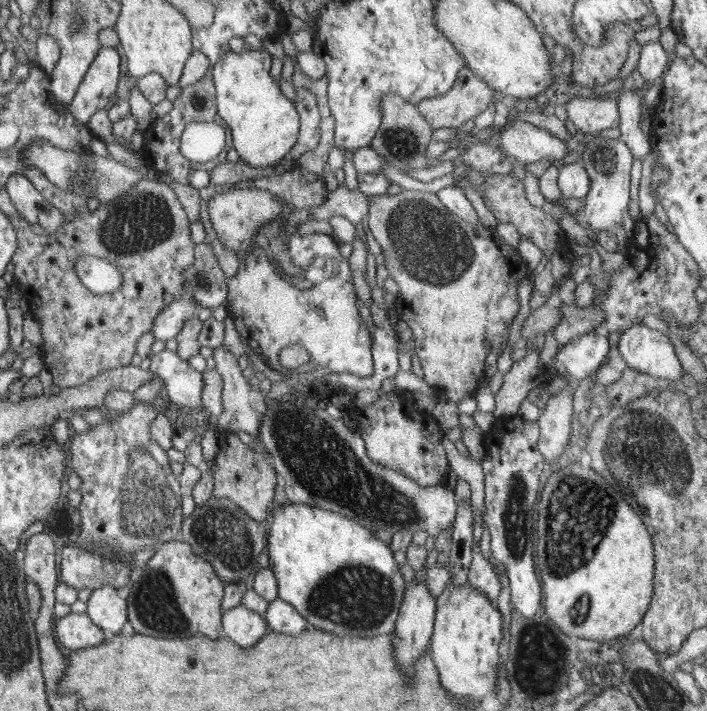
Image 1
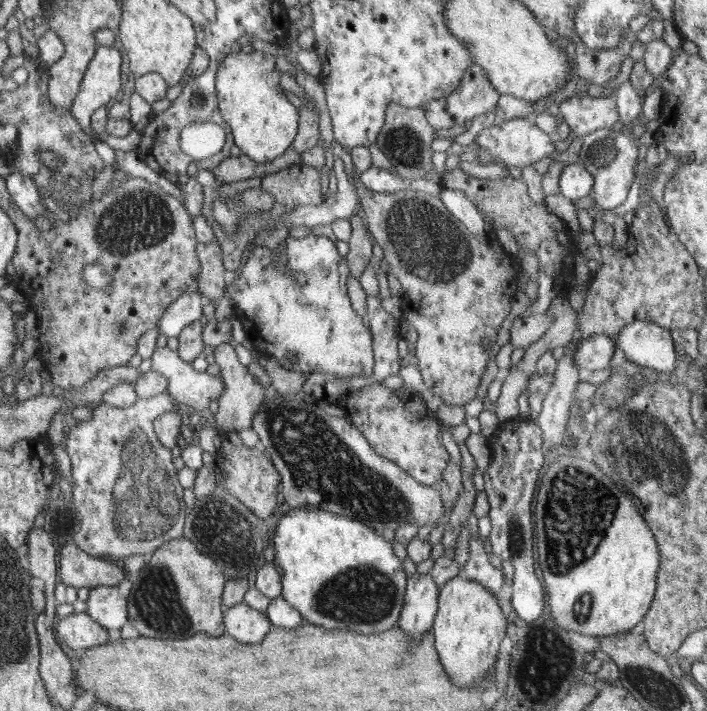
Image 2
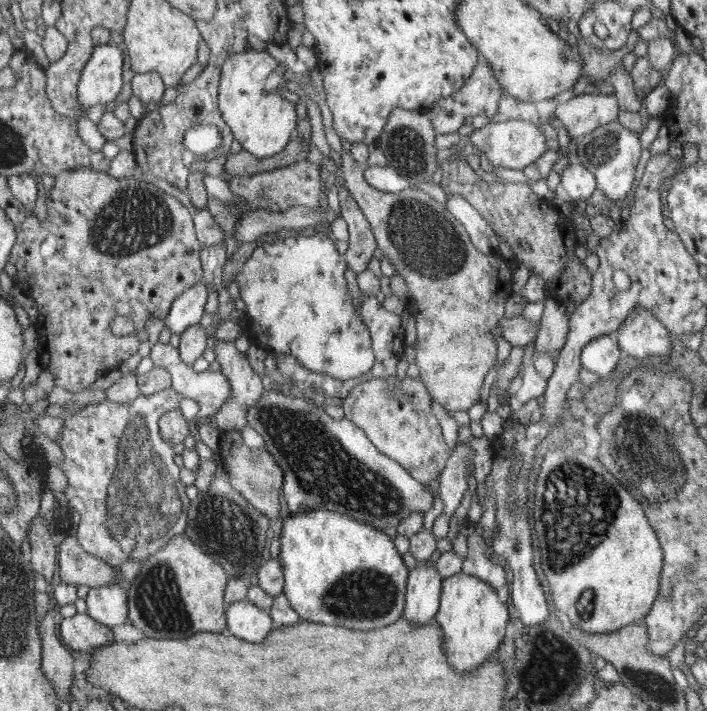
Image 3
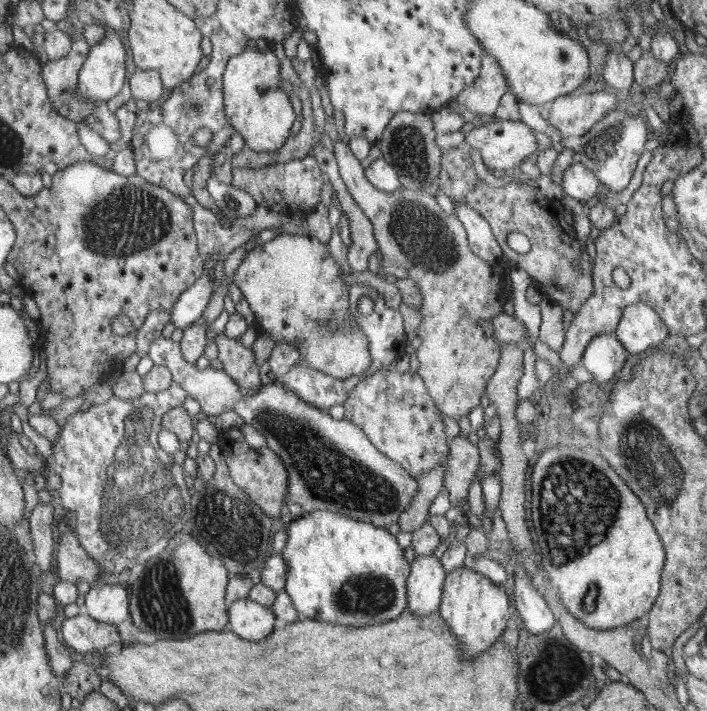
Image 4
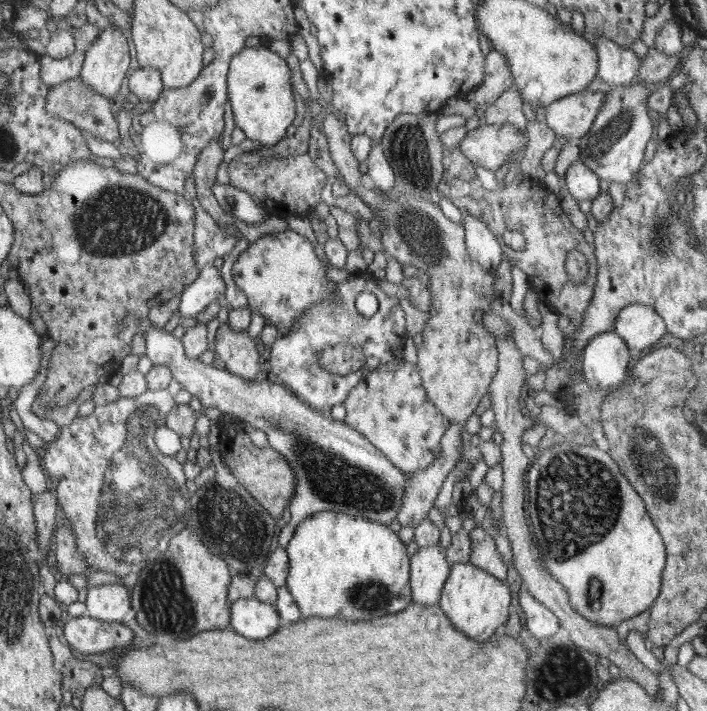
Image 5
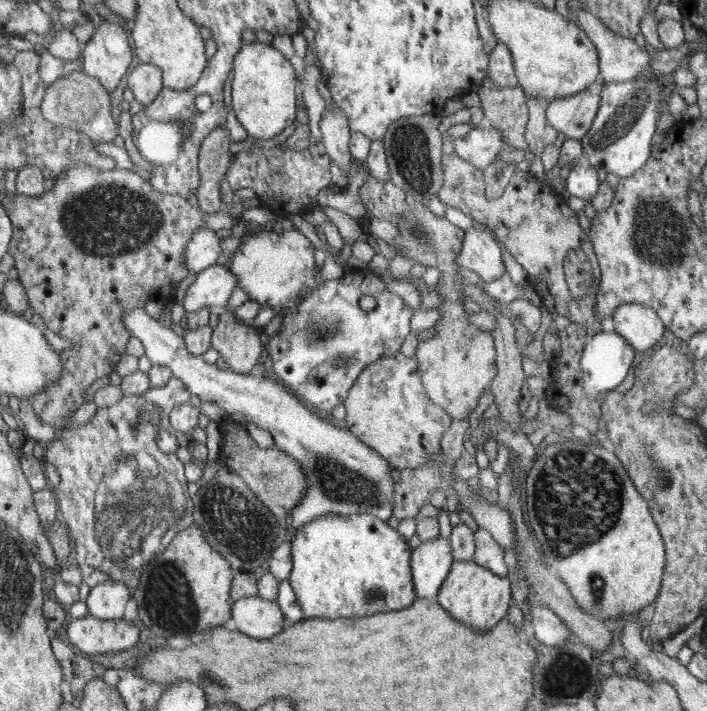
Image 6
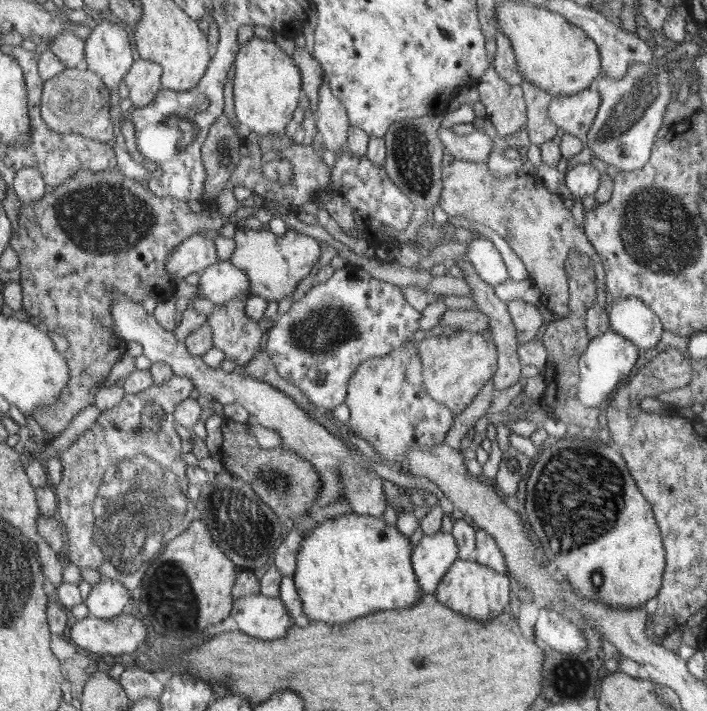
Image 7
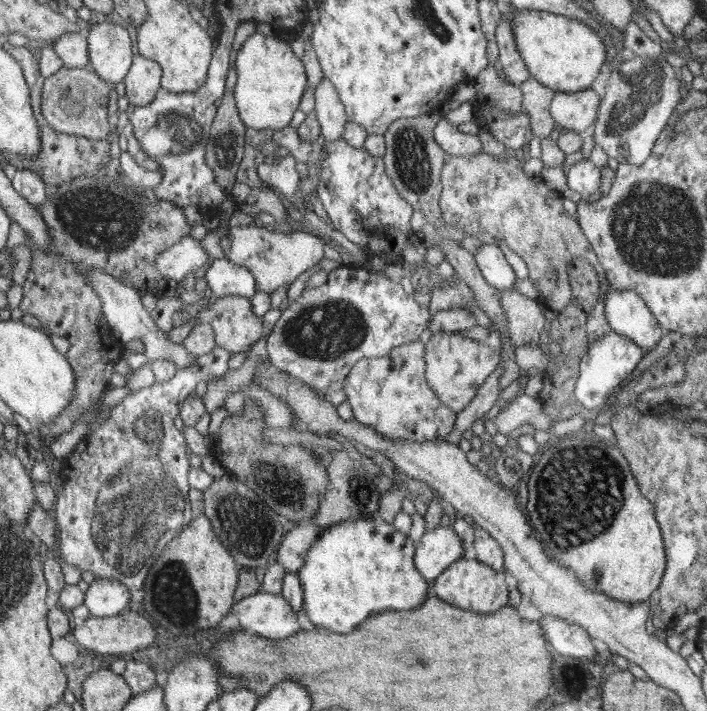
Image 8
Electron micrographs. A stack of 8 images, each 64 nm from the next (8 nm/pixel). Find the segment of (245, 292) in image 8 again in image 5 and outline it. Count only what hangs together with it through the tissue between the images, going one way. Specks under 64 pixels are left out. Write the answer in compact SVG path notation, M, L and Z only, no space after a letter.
M213 264L202 267L200 276L181 293L181 301L177 308L181 314L180 324L192 324L196 316L214 302L218 302L221 307L224 305L231 311L232 307L225 300L224 292L226 292L226 282L222 278L220 269Z

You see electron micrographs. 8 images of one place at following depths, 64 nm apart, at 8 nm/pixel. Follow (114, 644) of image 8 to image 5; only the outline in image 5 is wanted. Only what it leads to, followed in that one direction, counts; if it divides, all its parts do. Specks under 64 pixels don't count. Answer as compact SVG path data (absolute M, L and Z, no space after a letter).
M83 614L68 619L64 636L75 654L86 657L130 646L134 631L119 622L106 622Z

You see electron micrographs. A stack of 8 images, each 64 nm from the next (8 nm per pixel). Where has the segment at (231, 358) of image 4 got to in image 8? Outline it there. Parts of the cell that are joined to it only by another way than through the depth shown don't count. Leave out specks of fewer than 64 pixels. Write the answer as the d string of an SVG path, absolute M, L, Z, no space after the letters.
M228 295L217 299L216 302L203 310L202 308L199 310L193 309L192 317L189 316L189 313L192 313L191 308L176 311L172 317L173 326L178 327L190 322L194 320L193 316L195 315L201 323L210 324L213 327L216 332L217 345L226 349L230 354L248 349L251 344L255 344L262 336L262 318L258 318L257 314L254 314L251 299L243 296Z

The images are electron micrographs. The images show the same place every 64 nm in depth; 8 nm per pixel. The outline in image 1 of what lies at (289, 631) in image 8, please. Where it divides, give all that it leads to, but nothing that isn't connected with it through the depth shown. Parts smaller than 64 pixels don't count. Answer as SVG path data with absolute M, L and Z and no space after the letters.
M240 604L228 609L222 617L224 636L242 647L257 645L268 632L268 623L263 615Z

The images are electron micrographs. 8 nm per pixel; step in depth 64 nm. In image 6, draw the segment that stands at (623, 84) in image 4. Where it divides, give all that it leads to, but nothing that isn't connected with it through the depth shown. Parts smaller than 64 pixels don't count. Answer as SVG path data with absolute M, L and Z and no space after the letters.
M584 8L576 15L572 15L573 22L577 22L577 27L584 29L585 34L592 40L594 47L597 48L597 54L600 56L600 73L605 83L614 82L628 82L632 78L636 78L640 72L645 71L649 67L650 54L644 48L640 48L636 44L635 40L630 38L622 38L618 34L614 34L614 31L606 26L602 26L600 18L590 14Z

